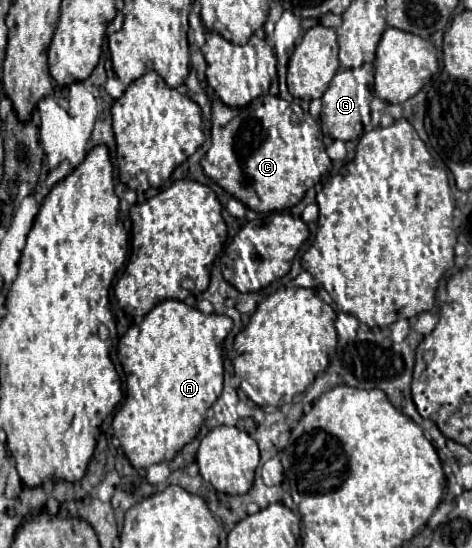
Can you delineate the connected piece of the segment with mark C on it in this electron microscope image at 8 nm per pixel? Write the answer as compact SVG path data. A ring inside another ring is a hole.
M260 95L244 109L232 109L220 99L212 103L212 147L202 159L204 173L228 195L240 199L256 213L294 207L332 167L322 133L310 113L300 105L274 95Z

